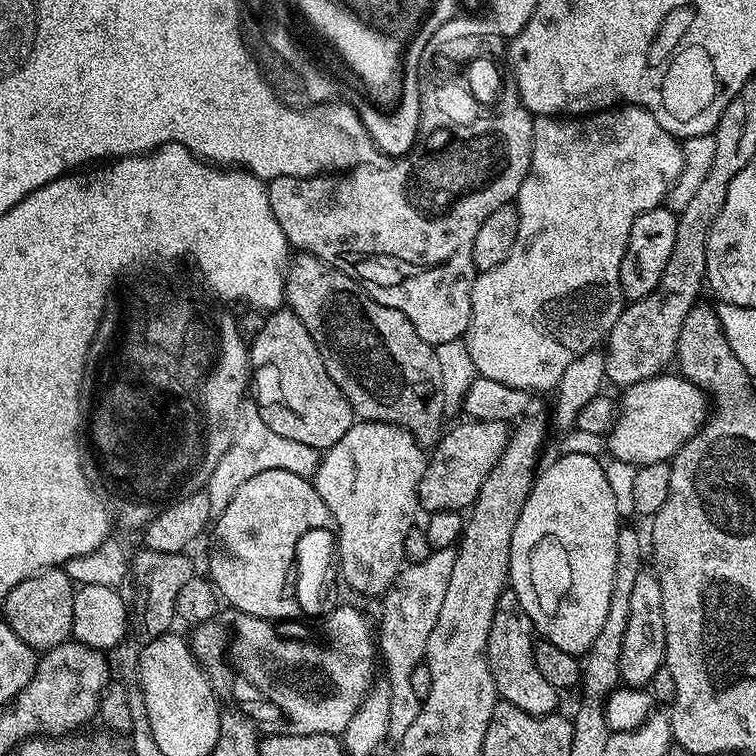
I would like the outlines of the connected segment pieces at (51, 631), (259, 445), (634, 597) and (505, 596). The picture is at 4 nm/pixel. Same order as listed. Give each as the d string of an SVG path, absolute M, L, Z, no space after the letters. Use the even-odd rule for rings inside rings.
M47 568L45 572L35 572L33 576L26 578L26 582L18 582L18 586L14 586L14 590L10 590L10 594L2 601L3 619L8 621L10 630L14 630L14 634L18 634L22 642L26 642L26 646L33 648L38 654L48 652L73 635L72 623L76 620L76 596L72 593L72 589L74 589L73 581L60 568Z
M243 399L229 449L218 459L218 464L214 466L213 473L206 483L210 514L213 518L220 516L222 510L230 506L230 498L238 494L238 489L250 478L254 478L254 474L262 474L262 470L290 470L290 474L315 477L321 455L319 448L306 446L302 442L290 442L290 438L282 438L282 434L270 430L270 426L262 422L260 407L256 405L255 399Z
M641 570L634 581L630 597L630 619L626 622L626 638L622 638L621 681L629 689L644 690L651 685L654 674L664 667L666 630L662 618L662 586L655 571Z
M505 590L498 598L498 606L494 614L494 622L490 622L490 638L488 639L488 665L490 674L494 674L496 695L503 703L518 706L531 716L550 716L557 711L561 693L534 666L534 646L537 637L530 622L530 614L522 610L522 602L518 602L518 594Z

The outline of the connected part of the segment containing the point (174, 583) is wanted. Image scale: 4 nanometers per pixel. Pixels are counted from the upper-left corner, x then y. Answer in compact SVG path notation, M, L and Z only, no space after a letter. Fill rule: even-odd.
M147 546L141 547L142 550L130 560L130 582L136 586L136 608L134 604L134 612L140 615L140 628L144 631L143 639L145 641L158 638L163 632L169 631L173 627L172 623L177 623L176 603L178 602L178 594L181 593L182 586L186 585L194 576L192 570L191 555L183 552L160 552L157 548Z

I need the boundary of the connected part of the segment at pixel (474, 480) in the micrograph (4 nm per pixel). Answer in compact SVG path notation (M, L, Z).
M465 419L463 423L454 425L452 429L449 427L441 435L440 441L436 444L435 448L431 449L430 455L427 457L424 473L418 486L418 504L423 511L425 508L425 513L463 513L465 510L471 509L482 490L482 482L486 482L490 470L494 470L494 465L497 464L498 458L502 458L502 450L506 450L506 442L510 435L508 424L494 422L493 420L469 419Z

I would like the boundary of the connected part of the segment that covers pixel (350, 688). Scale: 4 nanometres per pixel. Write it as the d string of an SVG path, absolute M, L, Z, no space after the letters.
M344 604L341 608L336 608L332 613L329 611L327 615L320 621L320 640L303 640L300 636L289 636L286 632L279 632L277 625L270 620L263 620L257 616L251 616L245 612L235 610L221 611L212 620L206 621L199 625L200 645L196 644L194 653L205 675L212 684L212 689L216 692L217 697L221 701L233 700L235 707L239 709L243 715L249 720L255 722L265 733L268 734L330 734L331 736L343 734L347 729L347 724L354 718L354 712L358 710L362 702L367 696L368 689L377 675L376 664L378 668L378 644L374 639L374 628L368 625L368 620L356 608L351 608L350 605Z

